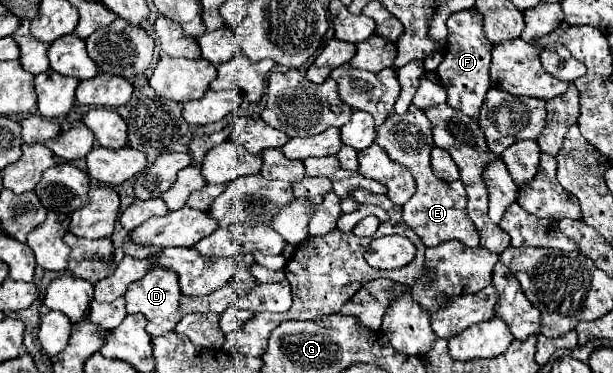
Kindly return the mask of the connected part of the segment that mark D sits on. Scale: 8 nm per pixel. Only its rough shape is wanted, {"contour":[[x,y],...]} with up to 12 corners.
{"contour":[[151,267],[129,285],[127,313],[147,317],[151,337],[183,319],[179,277]]}

